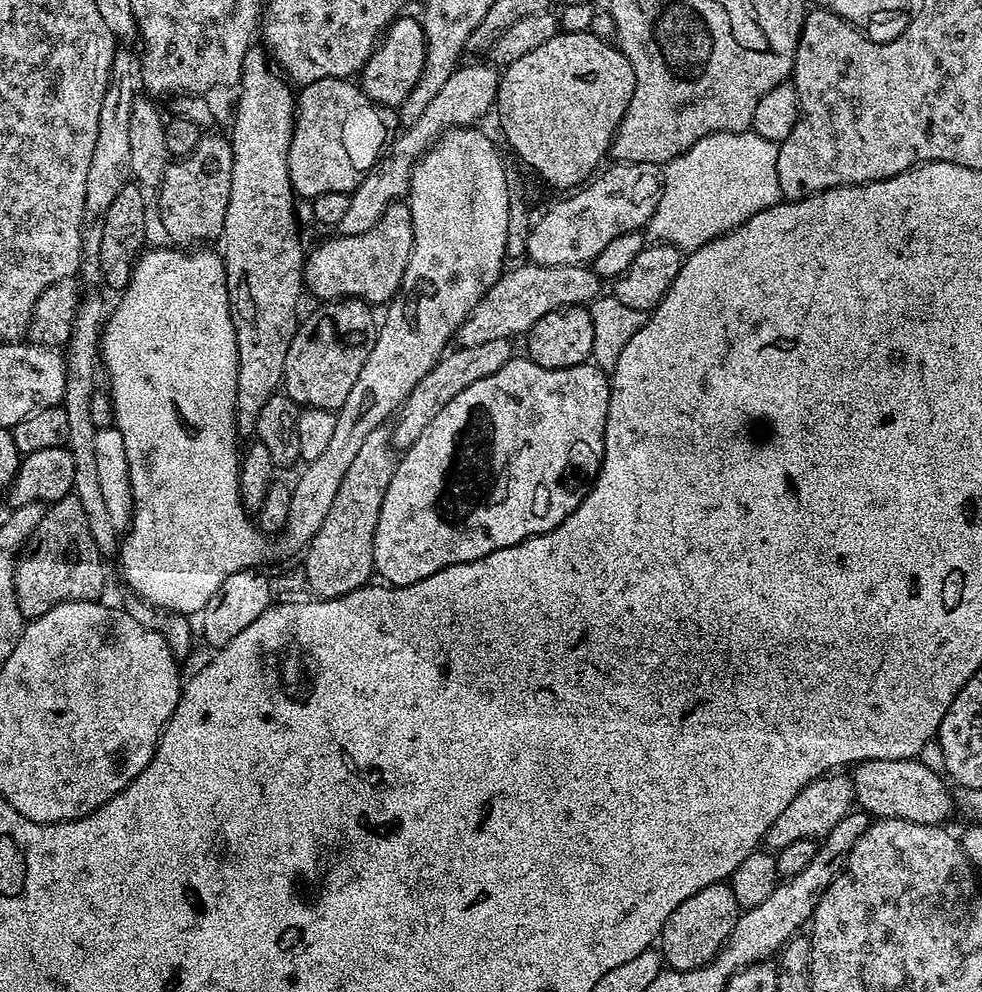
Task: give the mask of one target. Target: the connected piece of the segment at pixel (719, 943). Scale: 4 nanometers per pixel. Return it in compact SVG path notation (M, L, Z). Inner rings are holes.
M731 883L711 884L698 890L698 894L686 898L686 902L682 902L682 906L678 906L674 914L670 914L660 933L658 948L662 953L663 963L674 972L690 972L706 966L711 960L715 960L721 948L727 944L729 936L736 929L741 911L738 898L734 898Z

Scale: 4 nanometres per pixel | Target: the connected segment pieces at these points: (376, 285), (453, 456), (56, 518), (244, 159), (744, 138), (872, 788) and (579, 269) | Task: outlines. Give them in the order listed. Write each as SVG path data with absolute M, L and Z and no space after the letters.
M389 203L385 207L380 221L370 230L362 234L354 234L356 240L349 236L337 235L336 240L328 240L325 244L315 245L314 252L320 256L320 260L311 257L310 280L316 283L316 292L324 298L351 298L354 300L367 300L373 306L387 305L397 295L404 276L408 272L408 259L412 257L412 213L409 205Z
M513 358L490 376L466 386L462 394L458 394L424 427L422 434L399 457L395 465L392 481L386 490L386 498L382 500L382 510L378 514L378 530L374 534L375 571L385 576L392 586L413 584L422 578L430 578L430 574L438 574L446 566L474 562L486 554L494 554L494 550L502 550L506 546L521 544L532 536L540 536L544 532L553 532L567 516L574 512L588 494L590 485L595 483L603 464L605 450L605 430L608 429L608 413L614 399L614 389L610 376L595 363L585 362L569 368L543 368L531 358Z
M76 495L62 498L47 509L31 548L28 560L21 559L16 569L16 597L26 618L41 616L66 602L99 601L103 597L105 557L94 542L86 510Z
M249 48L244 59L244 74L239 82L235 120L230 126L234 174L222 237L222 243L225 244L225 248L222 248L224 269L228 272L228 287L234 293L232 321L236 327L240 359L236 407L241 423L248 426L255 425L265 404L284 383L286 358L298 331L296 315L300 312L300 299L304 296L304 280L306 284L304 244L300 241L300 228L296 225L298 200L292 191L292 178L288 169L288 145L294 130L294 92L292 96L293 89L289 81L279 71L272 72L258 48Z
M753 130L719 132L702 138L690 150L676 157L664 172L664 195L650 221L657 241L674 244L681 250L695 250L719 236L727 236L740 224L779 204L782 200L782 148L779 143L759 136Z
M919 758L861 760L855 765L851 778L859 807L867 812L869 817L886 820L898 818L913 820L919 824L943 825L944 819L952 812L952 796L948 793L949 781L937 769L926 766Z
M528 262L528 265L507 269L501 273L494 286L479 300L478 306L464 320L463 326L456 335L457 343L464 347L485 345L486 342L500 341L516 338L516 335L523 335L531 331L533 325L540 321L546 314L554 312L559 308L582 306L591 303L601 295L601 277L592 271L591 267L576 264L559 264L550 266L549 264L537 264Z

